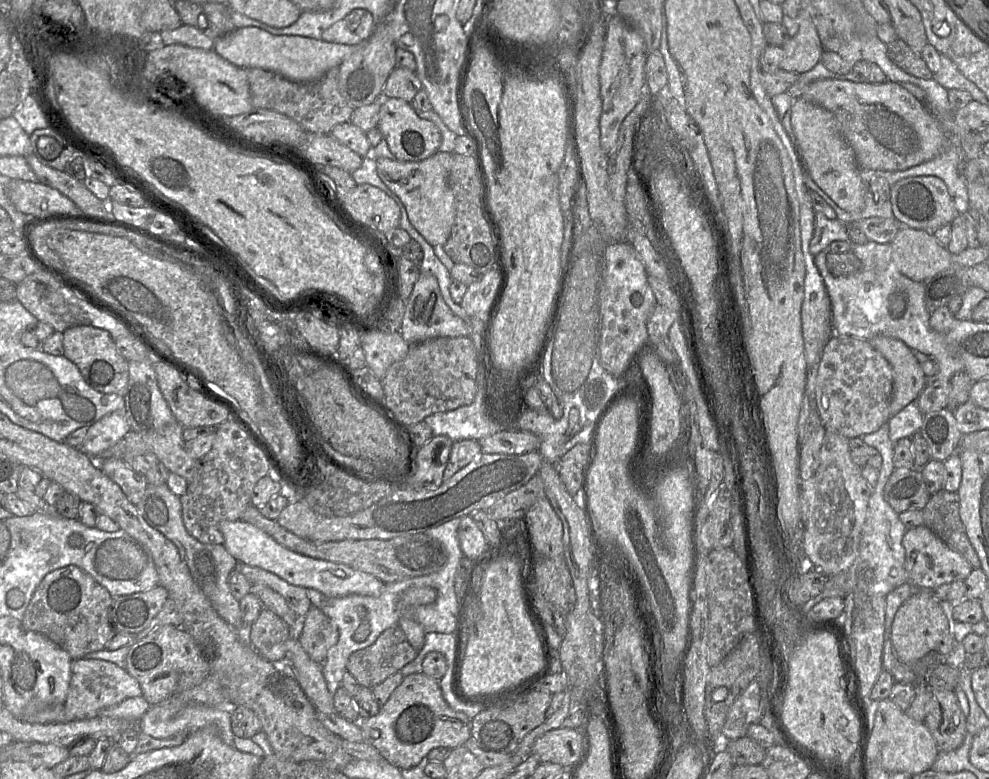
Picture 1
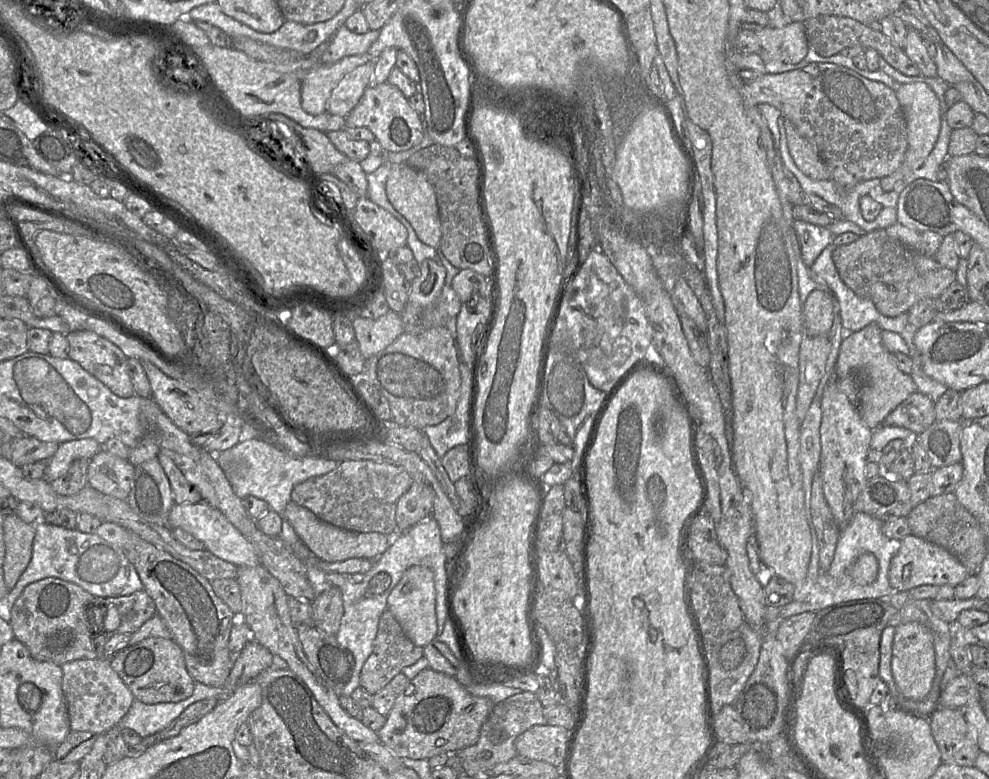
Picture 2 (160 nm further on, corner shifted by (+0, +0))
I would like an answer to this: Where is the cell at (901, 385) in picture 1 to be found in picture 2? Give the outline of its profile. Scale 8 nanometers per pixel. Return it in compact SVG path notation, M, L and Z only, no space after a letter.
M870 324L848 335L841 344L835 365L835 374L838 378L865 376L857 395L857 409L863 422L870 429L882 426L888 414L917 391L911 375L898 369L892 353L884 347L882 332L878 325Z

